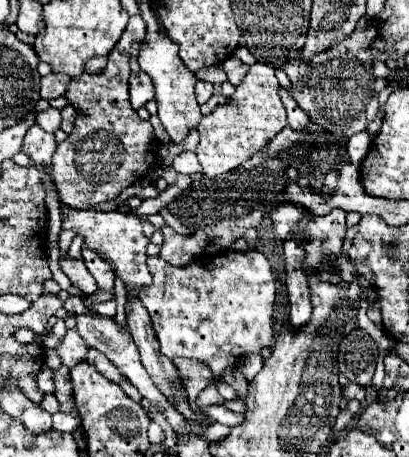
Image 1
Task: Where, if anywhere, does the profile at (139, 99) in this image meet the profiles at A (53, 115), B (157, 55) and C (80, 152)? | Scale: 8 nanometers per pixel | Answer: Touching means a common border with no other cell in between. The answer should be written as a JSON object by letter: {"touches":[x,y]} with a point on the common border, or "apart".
{"A":"apart","B":{"touches":[145,71]},"C":{"touches":[130,73]}}

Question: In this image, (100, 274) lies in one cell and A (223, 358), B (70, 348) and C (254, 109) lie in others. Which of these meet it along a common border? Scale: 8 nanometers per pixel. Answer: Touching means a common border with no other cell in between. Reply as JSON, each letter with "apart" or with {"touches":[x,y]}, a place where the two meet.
{"A":"apart","B":"apart","C":"apart"}

